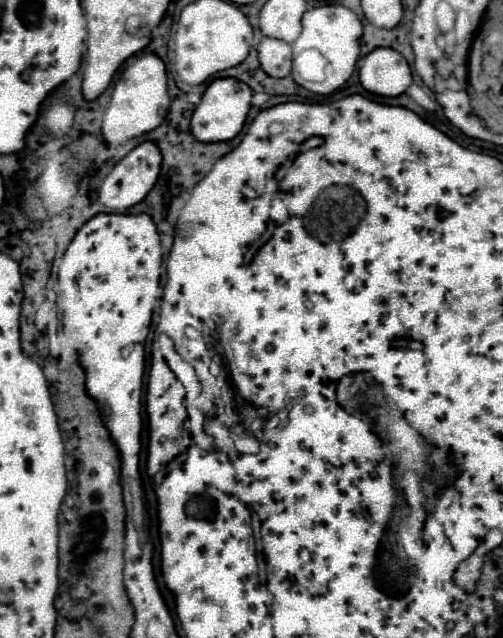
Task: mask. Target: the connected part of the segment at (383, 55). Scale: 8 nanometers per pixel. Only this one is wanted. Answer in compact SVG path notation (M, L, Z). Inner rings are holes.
M374 48L360 64L360 84L380 96L400 96L412 84L404 56L392 48Z

